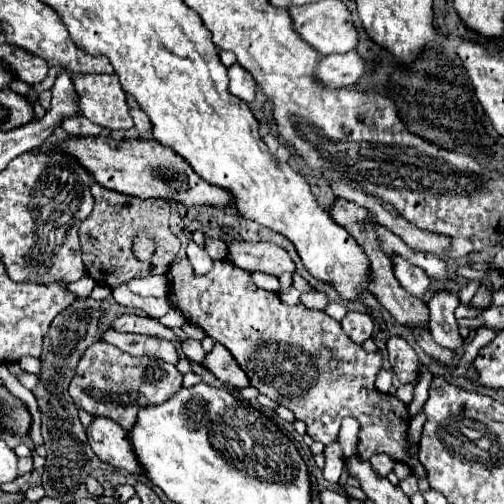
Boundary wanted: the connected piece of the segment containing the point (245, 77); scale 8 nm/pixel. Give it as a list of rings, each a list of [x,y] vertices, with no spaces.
[[[232,65],[228,69],[228,77],[230,77],[228,91],[234,97],[242,99],[244,103],[252,103],[254,97],[256,97],[256,81],[252,79],[252,75],[248,71],[242,71],[242,67]]]

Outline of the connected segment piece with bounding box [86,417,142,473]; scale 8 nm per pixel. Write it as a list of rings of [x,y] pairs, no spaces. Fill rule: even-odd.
[[[94,417],[86,427],[86,435],[92,451],[100,457],[100,461],[128,473],[142,473],[138,471],[138,463],[134,463],[134,455],[130,455],[126,429],[122,429],[118,423],[108,417]]]

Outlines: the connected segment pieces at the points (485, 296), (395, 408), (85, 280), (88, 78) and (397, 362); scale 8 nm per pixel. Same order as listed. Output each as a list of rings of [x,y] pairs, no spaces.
[[[480,285],[480,287],[478,287],[478,291],[476,291],[476,295],[472,297],[472,301],[470,301],[468,305],[470,305],[470,307],[474,307],[474,309],[478,309],[478,307],[486,309],[490,303],[492,303],[492,291],[490,291],[490,289],[486,289],[486,285]]]
[[[216,259],[206,275],[196,275],[186,261],[174,261],[166,271],[166,279],[168,299],[182,311],[186,321],[202,327],[208,337],[222,343],[240,369],[246,371],[252,387],[288,407],[298,421],[306,423],[306,435],[330,445],[338,437],[340,421],[354,417],[360,423],[358,455],[362,459],[386,453],[394,461],[406,463],[418,479],[426,477],[418,457],[408,455],[406,429],[410,415],[406,405],[398,397],[374,389],[376,373],[382,369],[380,351],[366,353],[346,339],[336,319],[322,311],[284,305],[276,293],[256,287],[252,275],[234,267],[228,259]]]
[[[82,275],[82,279],[78,279],[76,283],[70,283],[66,289],[76,295],[76,297],[88,297],[90,291],[94,289],[94,279],[90,279],[90,275]]]
[[[70,73],[70,81],[74,91],[78,93],[78,105],[86,119],[110,131],[134,127],[128,113],[126,95],[116,75]]]
[[[388,339],[386,343],[388,349],[388,361],[396,373],[396,377],[400,379],[400,383],[418,383],[418,375],[420,375],[420,359],[416,355],[416,351],[404,341],[404,339]]]

